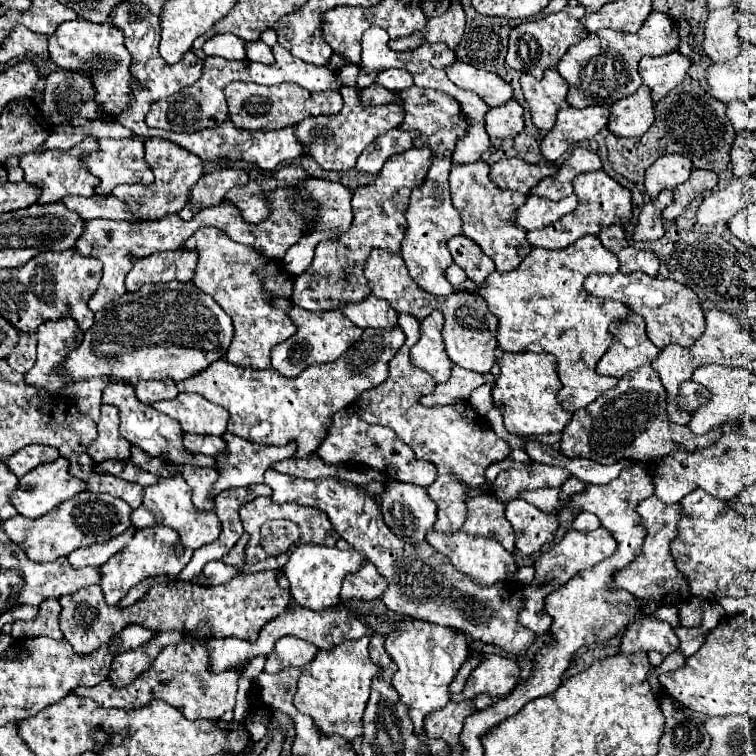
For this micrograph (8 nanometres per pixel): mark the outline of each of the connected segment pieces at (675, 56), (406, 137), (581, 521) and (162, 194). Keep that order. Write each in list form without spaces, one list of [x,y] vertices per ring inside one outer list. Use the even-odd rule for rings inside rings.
[[[670,52],[664,56],[656,56],[656,58],[644,56],[640,60],[638,72],[642,76],[644,86],[650,88],[654,102],[658,102],[684,80],[690,64],[692,62],[680,52]]]
[[[390,130],[382,136],[378,136],[358,158],[356,170],[366,172],[366,174],[378,174],[384,166],[384,162],[396,154],[412,148],[412,140],[416,138],[416,132],[406,132],[406,130]]]
[[[582,512],[576,516],[574,524],[572,524],[574,530],[582,530],[582,532],[590,532],[590,530],[596,530],[600,528],[600,520],[596,518],[596,514],[590,514],[590,512]]]
[[[155,137],[145,141],[144,148],[145,160],[155,176],[154,182],[150,185],[120,186],[120,188],[114,188],[112,194],[122,202],[126,202],[136,216],[142,216],[148,220],[160,220],[162,216],[176,214],[186,206],[192,186],[204,174],[204,162],[178,144],[163,138]],[[148,142],[151,143],[148,144]]]

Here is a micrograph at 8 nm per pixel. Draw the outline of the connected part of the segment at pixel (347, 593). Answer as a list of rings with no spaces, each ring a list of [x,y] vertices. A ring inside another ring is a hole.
[[[366,562],[360,572],[346,576],[340,598],[342,598],[342,602],[346,602],[346,600],[370,602],[370,600],[380,598],[380,594],[386,590],[386,586],[388,586],[386,578],[376,570],[376,566],[372,566],[372,562]]]

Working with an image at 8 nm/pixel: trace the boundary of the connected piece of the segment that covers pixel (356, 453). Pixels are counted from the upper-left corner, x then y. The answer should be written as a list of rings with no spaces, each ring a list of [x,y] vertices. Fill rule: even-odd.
[[[344,408],[334,414],[332,428],[330,428],[328,436],[324,438],[324,442],[320,444],[320,448],[316,450],[316,454],[320,456],[320,460],[324,460],[328,464],[346,464],[350,460],[356,460],[356,462],[368,464],[372,468],[388,470],[388,472],[392,472],[390,476],[394,476],[394,480],[420,484],[424,488],[428,488],[438,476],[436,468],[432,468],[430,462],[420,462],[414,458],[414,454],[410,454],[406,444],[400,442],[400,438],[396,438],[394,430],[368,424],[362,418],[358,418],[350,408]]]

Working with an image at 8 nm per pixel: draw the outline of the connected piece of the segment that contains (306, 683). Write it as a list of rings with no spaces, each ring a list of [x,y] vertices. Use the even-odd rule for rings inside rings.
[[[368,636],[342,642],[330,652],[318,650],[316,658],[302,668],[294,706],[302,714],[312,716],[314,726],[322,734],[340,734],[346,740],[354,740],[362,736],[362,714],[370,696],[372,678],[376,674],[378,672],[372,672],[372,660],[368,658]]]

